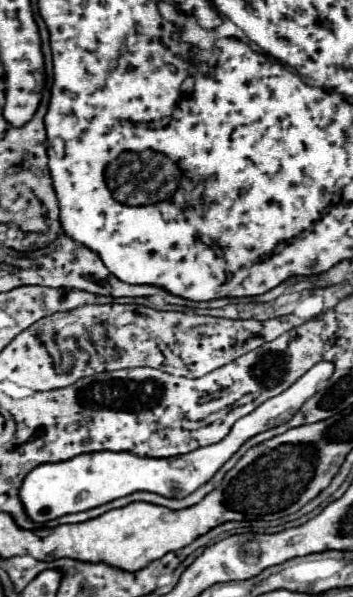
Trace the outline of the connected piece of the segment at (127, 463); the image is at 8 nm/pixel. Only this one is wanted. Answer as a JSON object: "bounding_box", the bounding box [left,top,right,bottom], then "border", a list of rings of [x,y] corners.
{"bounding_box":[21,362,335,522],"border":[[[319,362],[311,370],[307,370],[291,388],[281,392],[279,396],[263,402],[251,414],[239,418],[231,432],[217,444],[197,448],[193,452],[173,456],[173,458],[141,458],[133,456],[133,452],[89,452],[85,456],[75,456],[73,460],[55,462],[55,464],[41,464],[27,474],[21,486],[21,502],[25,512],[33,522],[47,522],[71,512],[83,512],[101,504],[107,504],[115,498],[129,496],[137,490],[155,492],[167,498],[183,498],[195,492],[199,486],[209,482],[215,472],[243,446],[245,440],[251,436],[285,424],[293,418],[293,414],[303,406],[307,398],[317,392],[317,384],[329,380],[335,372],[333,362]]]}

